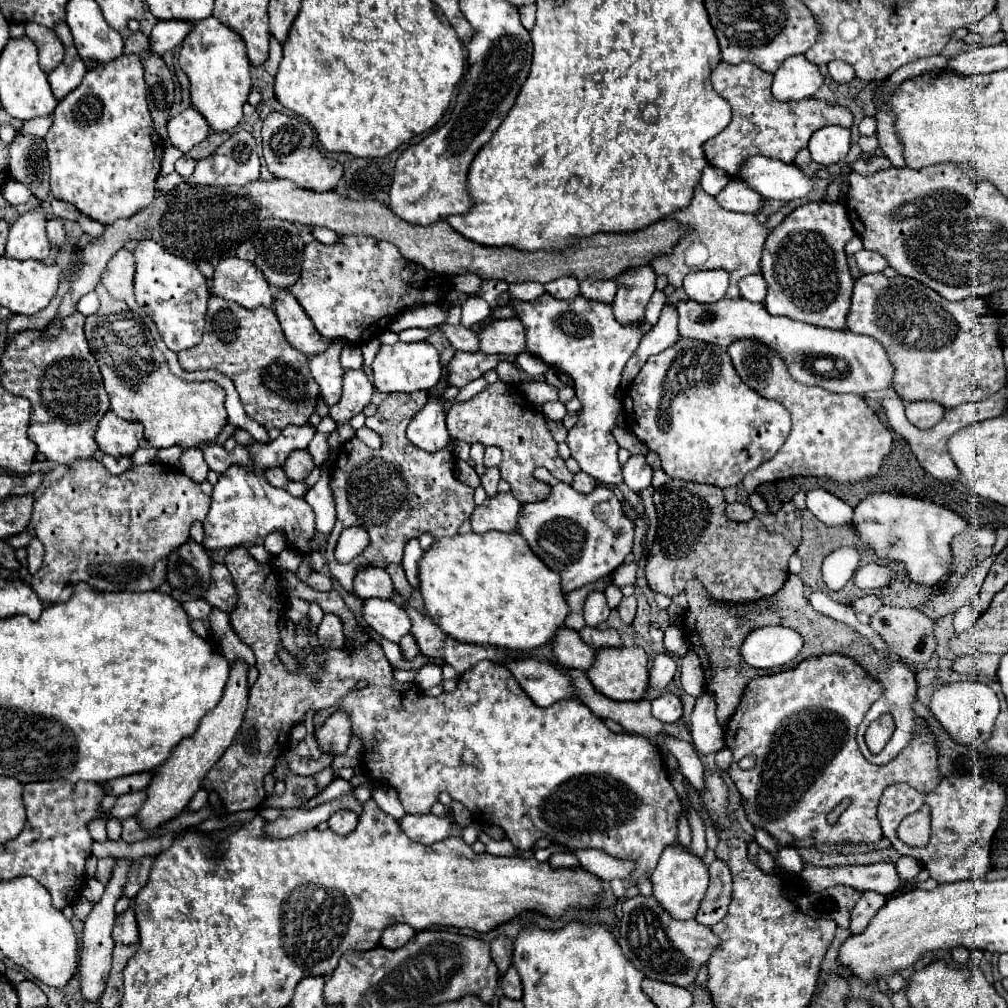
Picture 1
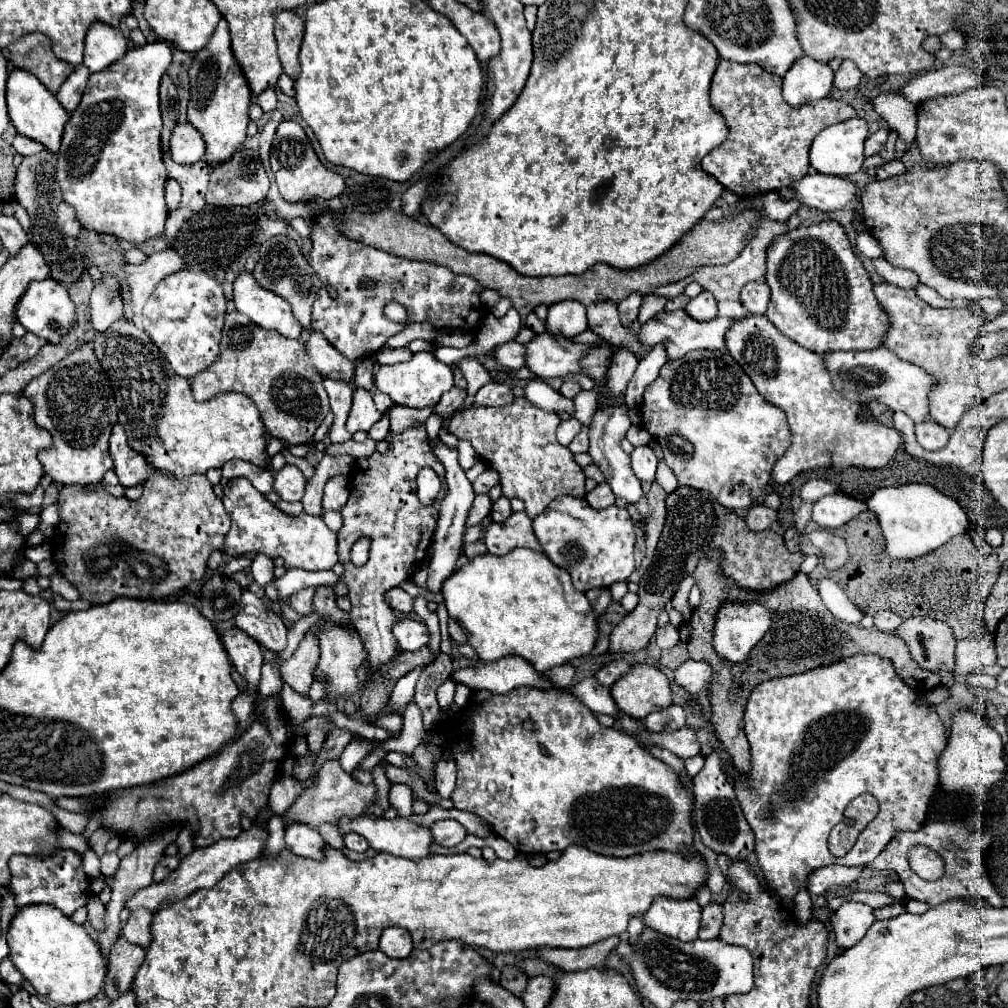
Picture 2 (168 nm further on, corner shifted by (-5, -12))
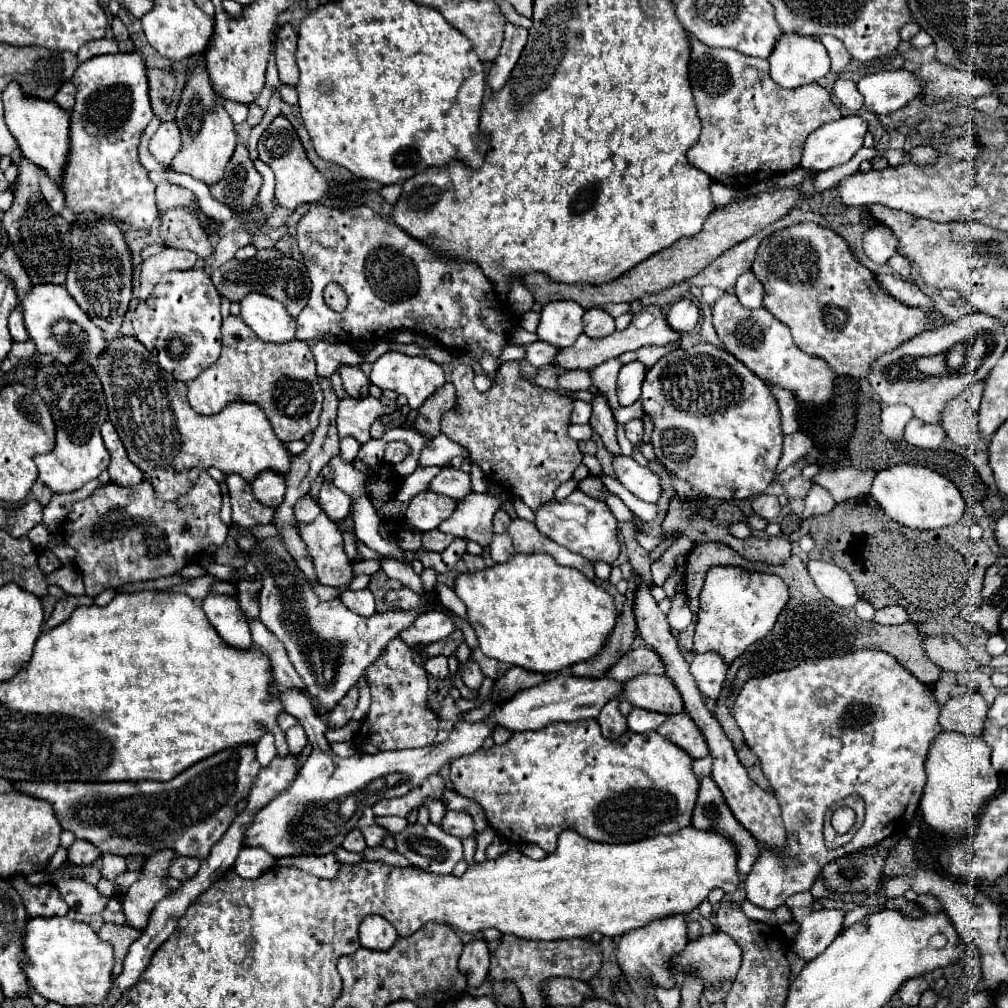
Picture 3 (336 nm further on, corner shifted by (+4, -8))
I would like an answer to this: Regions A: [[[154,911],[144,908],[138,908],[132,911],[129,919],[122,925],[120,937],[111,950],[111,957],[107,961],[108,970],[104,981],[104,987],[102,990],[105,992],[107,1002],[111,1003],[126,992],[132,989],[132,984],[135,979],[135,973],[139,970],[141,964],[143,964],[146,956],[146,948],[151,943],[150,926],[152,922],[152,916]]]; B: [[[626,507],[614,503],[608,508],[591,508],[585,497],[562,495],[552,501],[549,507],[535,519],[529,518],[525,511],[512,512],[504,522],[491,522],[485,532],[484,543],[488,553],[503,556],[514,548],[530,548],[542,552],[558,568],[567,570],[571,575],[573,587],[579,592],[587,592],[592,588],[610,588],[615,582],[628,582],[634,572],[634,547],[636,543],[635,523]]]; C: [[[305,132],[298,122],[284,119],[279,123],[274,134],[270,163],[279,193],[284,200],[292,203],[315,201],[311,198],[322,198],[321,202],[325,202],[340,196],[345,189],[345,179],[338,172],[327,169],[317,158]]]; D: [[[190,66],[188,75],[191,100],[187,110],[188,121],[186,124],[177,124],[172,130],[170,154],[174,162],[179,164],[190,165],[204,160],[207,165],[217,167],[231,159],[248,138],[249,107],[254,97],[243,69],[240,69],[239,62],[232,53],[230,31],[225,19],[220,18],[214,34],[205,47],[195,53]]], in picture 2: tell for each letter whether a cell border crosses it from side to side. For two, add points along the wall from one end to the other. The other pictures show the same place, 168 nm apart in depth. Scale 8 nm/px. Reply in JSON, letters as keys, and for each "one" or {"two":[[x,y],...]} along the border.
{"A":{"two":[[120,937],[124,937],[131,943],[145,948]]},"B":{"two":[[532,519],[532,531],[542,551]]},"C":"one","D":{"two":[[188,120],[202,137],[205,146],[204,159]]}}

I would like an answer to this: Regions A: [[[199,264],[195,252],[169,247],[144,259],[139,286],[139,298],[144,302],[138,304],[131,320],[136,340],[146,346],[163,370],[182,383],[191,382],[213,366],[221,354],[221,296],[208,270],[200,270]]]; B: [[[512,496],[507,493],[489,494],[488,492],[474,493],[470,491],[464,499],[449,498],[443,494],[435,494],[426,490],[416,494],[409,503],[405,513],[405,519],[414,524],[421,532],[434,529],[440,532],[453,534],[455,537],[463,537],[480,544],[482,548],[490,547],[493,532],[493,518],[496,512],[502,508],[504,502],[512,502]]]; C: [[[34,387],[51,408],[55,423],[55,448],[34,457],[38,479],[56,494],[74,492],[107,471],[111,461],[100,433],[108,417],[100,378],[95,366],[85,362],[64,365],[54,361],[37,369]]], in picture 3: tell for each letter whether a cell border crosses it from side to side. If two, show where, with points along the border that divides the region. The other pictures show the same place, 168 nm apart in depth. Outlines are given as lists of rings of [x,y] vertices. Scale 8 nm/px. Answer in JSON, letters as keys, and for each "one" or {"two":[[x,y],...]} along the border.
{"A":{"two":[[198,265],[189,269],[167,271],[158,280],[145,300]]},"B":{"two":[[460,502],[455,510],[437,528]]},"C":"one"}

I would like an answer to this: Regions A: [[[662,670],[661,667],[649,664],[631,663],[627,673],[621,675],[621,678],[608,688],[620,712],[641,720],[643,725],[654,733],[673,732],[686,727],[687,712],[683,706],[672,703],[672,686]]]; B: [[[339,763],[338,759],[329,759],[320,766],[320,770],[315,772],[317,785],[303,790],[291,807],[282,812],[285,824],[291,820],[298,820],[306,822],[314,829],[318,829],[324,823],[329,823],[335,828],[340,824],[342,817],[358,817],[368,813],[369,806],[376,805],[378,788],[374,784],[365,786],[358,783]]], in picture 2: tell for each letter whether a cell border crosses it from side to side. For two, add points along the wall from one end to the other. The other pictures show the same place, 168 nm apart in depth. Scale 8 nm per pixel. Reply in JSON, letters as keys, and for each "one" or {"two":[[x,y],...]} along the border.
{"A":{"two":[[672,703],[652,711],[642,721]]},"B":"one"}

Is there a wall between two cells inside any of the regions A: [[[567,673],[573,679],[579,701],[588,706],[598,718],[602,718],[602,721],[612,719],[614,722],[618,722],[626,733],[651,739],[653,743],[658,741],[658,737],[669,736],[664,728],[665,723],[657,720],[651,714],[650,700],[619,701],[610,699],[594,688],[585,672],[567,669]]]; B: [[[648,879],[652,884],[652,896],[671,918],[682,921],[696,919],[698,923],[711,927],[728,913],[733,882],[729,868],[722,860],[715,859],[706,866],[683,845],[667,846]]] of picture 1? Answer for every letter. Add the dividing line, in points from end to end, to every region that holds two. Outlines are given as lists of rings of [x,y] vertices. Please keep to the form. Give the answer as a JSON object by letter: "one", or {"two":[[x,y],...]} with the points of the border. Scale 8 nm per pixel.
{"A":"one","B":{"two":[[707,866],[707,887],[695,918]]}}

